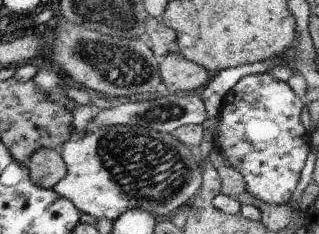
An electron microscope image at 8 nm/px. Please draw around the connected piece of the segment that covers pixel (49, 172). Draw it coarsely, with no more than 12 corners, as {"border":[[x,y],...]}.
{"border":[[45,147],[31,153],[29,179],[52,188],[66,173],[61,156]]}

